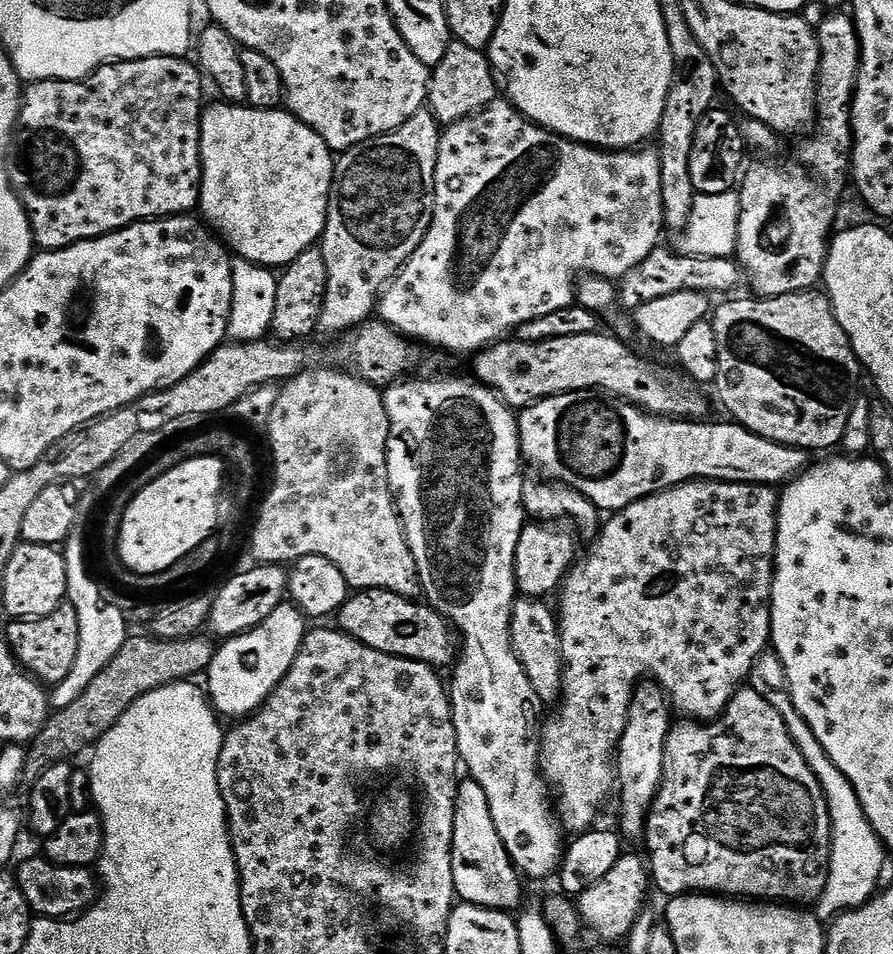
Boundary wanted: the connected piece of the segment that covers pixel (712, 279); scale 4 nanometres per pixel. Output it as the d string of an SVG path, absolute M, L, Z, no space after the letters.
M658 246L654 251L648 255L646 258L646 262L642 262L640 265L637 266L634 270L630 272L630 274L624 276L618 284L618 304L619 307L629 308L629 310L635 310L641 308L642 306L646 306L646 302L654 302L654 298L666 298L666 294L678 294L679 292L703 292L705 294L713 294L712 292L728 292L724 294L732 294L736 287L739 286L740 280L742 284L742 269L737 263L735 259L729 258L727 256L723 256L722 258L706 258L705 256L686 256L683 254L677 254L675 251L667 252L664 249L664 246Z

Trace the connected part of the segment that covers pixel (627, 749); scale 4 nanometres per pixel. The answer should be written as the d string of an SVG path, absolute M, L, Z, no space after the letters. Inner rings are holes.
M648 678L636 685L614 765L618 773L618 796L620 792L619 831L625 837L636 836L639 832L641 835L645 831L647 815L664 777L664 747L668 730L674 723L671 715L669 697L655 680Z

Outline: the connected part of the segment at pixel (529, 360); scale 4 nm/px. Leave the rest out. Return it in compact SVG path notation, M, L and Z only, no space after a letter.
M599 331L590 334L578 334L574 338L556 338L543 340L537 344L530 344L519 338L508 338L499 344L491 345L477 353L475 379L484 387L492 389L509 408L523 410L539 400L546 400L551 396L562 396L567 392L592 394L595 388L605 388L609 397L622 400L625 404L632 404L642 412L647 412L659 418L675 418L689 422L700 422L705 419L708 412L708 400L691 392L688 388L679 388L678 385L668 385L650 365L639 360L628 349L629 345L618 339L615 335L600 336Z

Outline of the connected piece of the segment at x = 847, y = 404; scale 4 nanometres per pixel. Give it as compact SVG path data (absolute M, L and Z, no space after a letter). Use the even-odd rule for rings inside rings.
M813 290L810 292L795 292L794 294L788 294L786 296L774 296L771 298L756 298L752 300L732 300L736 298L728 298L724 305L717 310L716 316L711 317L712 325L714 326L714 334L718 334L718 374L716 375L716 382L714 385L714 391L720 395L720 400L724 403L724 408L729 412L731 419L737 424L741 424L744 428L750 429L754 434L758 434L762 438L767 440L772 440L775 444L788 444L791 448L802 448L807 450L809 453L815 454L815 452L820 452L823 448L836 448L840 443L842 434L846 430L846 418L850 418L852 413L852 407L856 404L858 399L858 393L856 391L860 388L860 376L862 377L862 369L860 367L860 361L857 360L854 350L850 346L850 338L846 338L846 330L842 330L842 326L838 326L838 318L834 314L831 302L828 301L827 295L823 291Z

